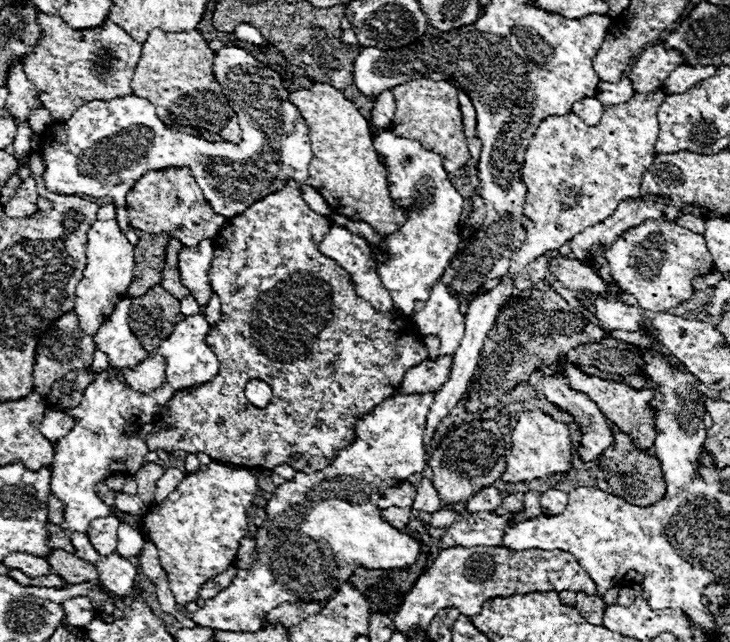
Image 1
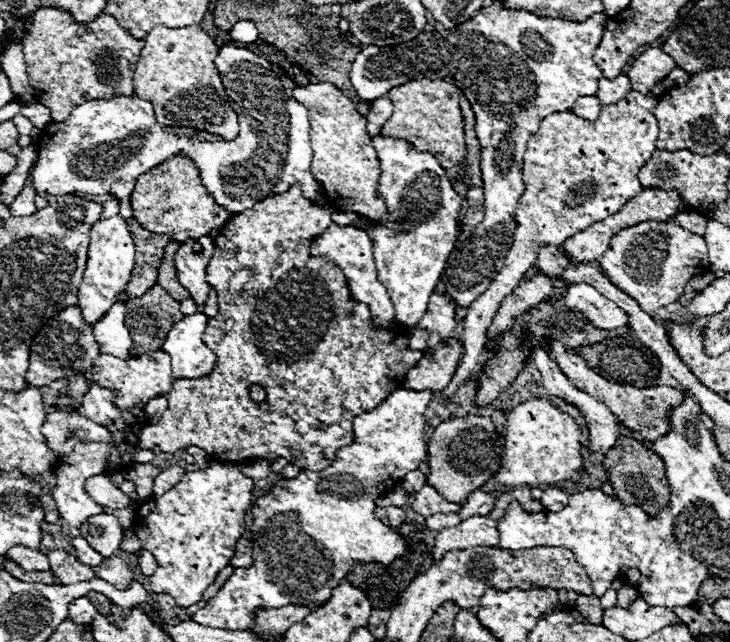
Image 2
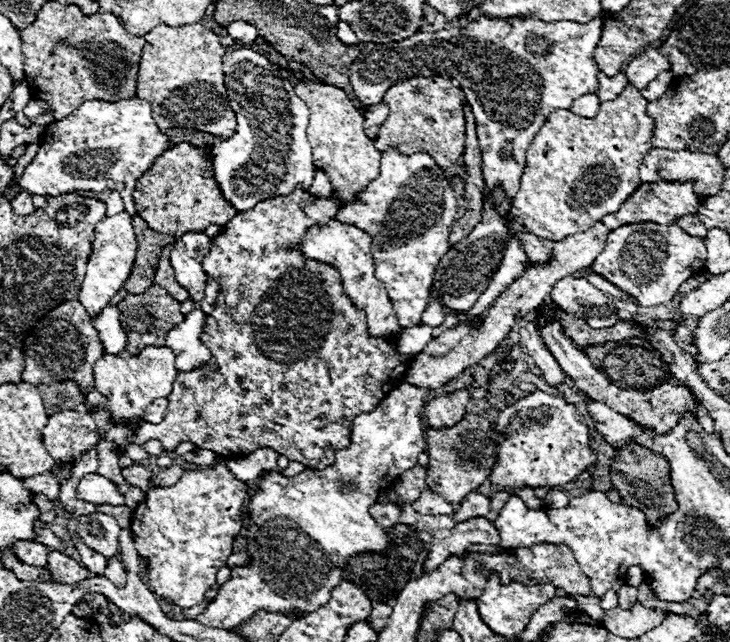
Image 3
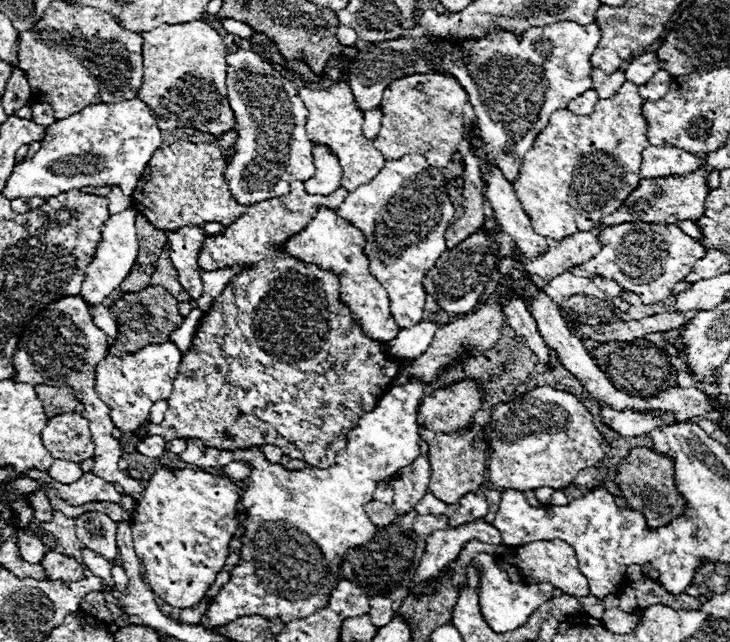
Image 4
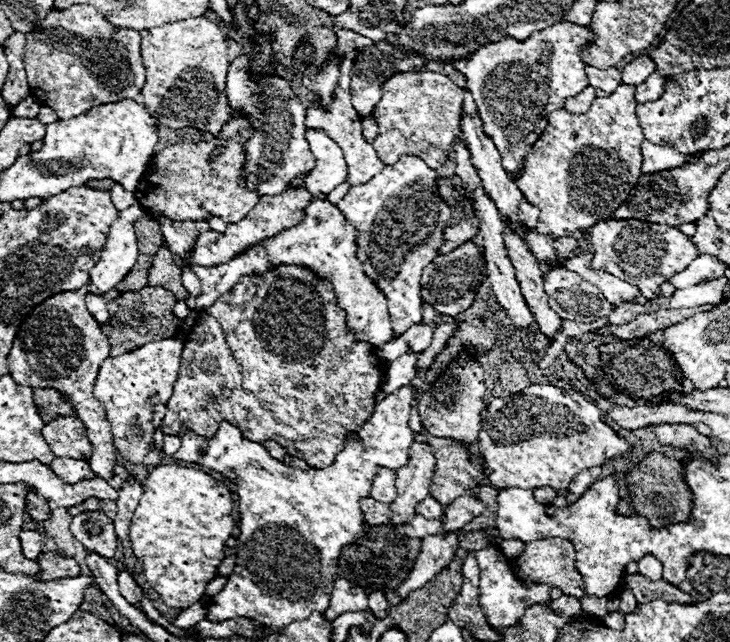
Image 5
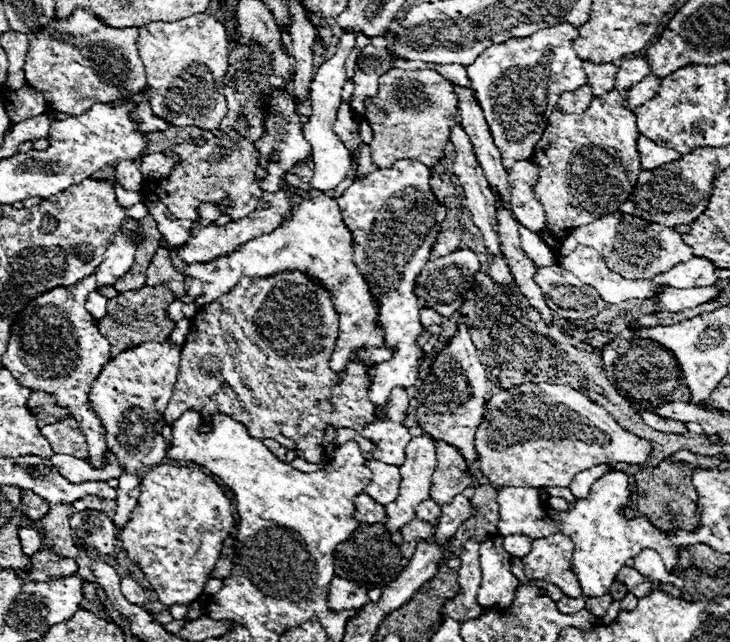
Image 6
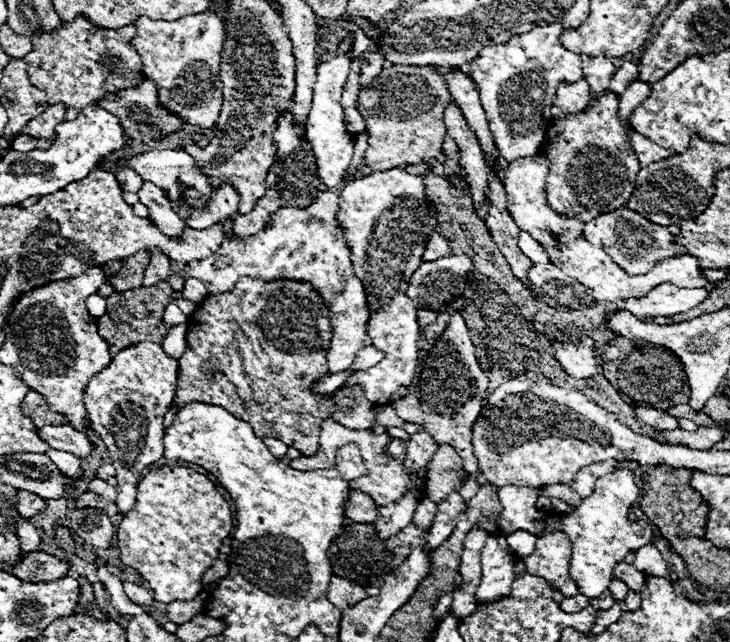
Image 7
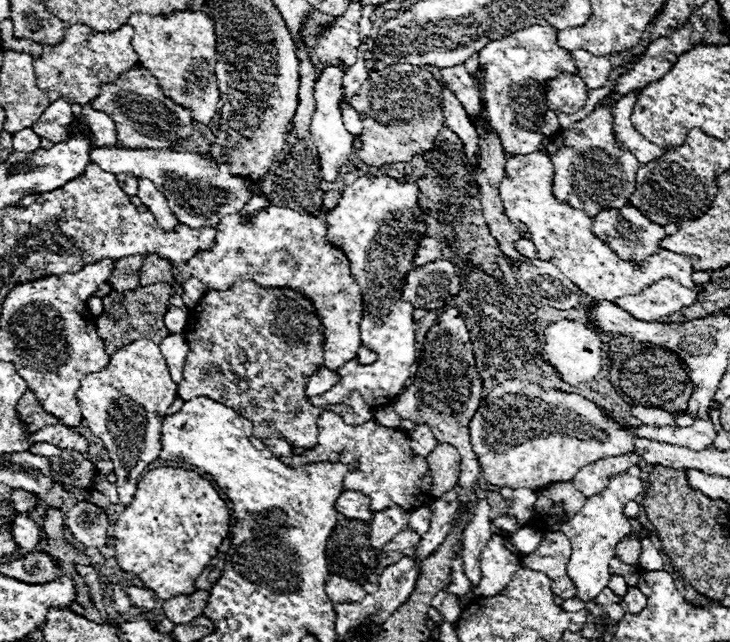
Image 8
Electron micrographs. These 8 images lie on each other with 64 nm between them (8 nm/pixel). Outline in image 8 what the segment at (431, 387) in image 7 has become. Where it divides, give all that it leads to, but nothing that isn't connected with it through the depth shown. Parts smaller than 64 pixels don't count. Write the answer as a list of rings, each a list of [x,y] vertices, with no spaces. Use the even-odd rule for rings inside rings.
[[[444,306],[442,314],[436,320],[436,326],[432,326],[424,338],[424,348],[418,360],[418,370],[412,384],[398,396],[398,400],[394,400],[392,408],[400,418],[408,418],[416,424],[428,424],[430,428],[434,428],[432,432],[438,442],[448,442],[460,452],[462,472],[456,484],[456,494],[460,500],[458,516],[466,510],[470,502],[468,492],[478,482],[482,472],[478,458],[472,450],[470,432],[468,432],[468,424],[474,412],[478,410],[482,396],[484,396],[484,386],[474,366],[474,352],[472,352],[464,318],[460,316],[458,308]]]

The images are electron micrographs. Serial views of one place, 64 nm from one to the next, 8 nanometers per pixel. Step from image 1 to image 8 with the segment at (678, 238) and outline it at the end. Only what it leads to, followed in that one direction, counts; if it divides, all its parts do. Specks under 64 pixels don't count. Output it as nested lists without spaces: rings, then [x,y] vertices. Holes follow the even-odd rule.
[[[622,206],[622,208],[608,208],[602,210],[594,216],[592,220],[594,226],[594,234],[602,236],[610,248],[614,248],[614,252],[618,252],[618,256],[622,258],[634,258],[634,260],[644,260],[646,256],[654,254],[658,248],[658,242],[662,240],[662,236],[666,236],[664,228],[660,224],[654,224],[652,220],[648,220],[638,208],[634,206]]]

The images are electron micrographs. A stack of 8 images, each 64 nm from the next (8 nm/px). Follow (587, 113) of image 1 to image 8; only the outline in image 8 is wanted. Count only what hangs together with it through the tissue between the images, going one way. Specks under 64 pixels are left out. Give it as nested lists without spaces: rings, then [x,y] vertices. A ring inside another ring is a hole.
[[[562,72],[560,76],[546,82],[546,104],[550,110],[564,114],[578,112],[586,102],[586,84],[578,76]]]

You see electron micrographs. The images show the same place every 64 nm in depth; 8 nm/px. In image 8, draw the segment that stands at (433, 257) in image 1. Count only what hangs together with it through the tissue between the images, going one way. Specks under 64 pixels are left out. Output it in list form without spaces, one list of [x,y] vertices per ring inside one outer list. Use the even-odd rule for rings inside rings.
[[[366,176],[358,178],[354,184],[342,190],[338,208],[334,208],[328,218],[328,240],[342,248],[350,262],[352,278],[360,286],[364,300],[364,316],[360,320],[360,340],[364,348],[376,352],[376,362],[358,364],[354,356],[342,368],[336,370],[338,384],[320,396],[310,396],[312,406],[342,404],[350,392],[358,390],[370,408],[380,408],[390,404],[400,390],[406,388],[410,378],[410,366],[416,358],[414,340],[414,318],[412,304],[400,300],[400,286],[406,272],[412,266],[416,240],[426,234],[426,226],[416,218],[418,208],[418,186],[412,182],[402,182],[388,176],[378,176],[374,182]]]

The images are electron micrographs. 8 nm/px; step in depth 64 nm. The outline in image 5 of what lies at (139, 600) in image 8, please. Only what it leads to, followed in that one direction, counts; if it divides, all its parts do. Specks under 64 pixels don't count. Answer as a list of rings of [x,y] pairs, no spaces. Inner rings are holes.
[[[120,572],[118,574],[118,586],[120,586],[120,594],[130,602],[136,604],[142,598],[142,588],[134,582],[134,578],[128,572]]]

